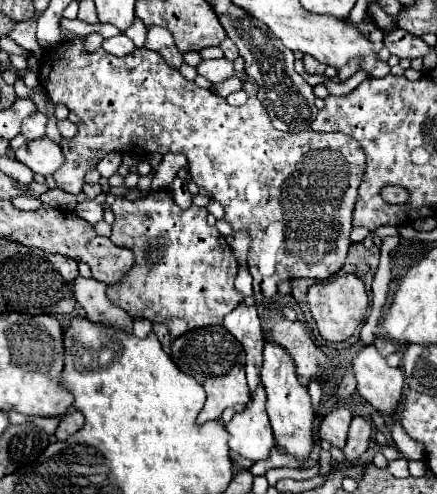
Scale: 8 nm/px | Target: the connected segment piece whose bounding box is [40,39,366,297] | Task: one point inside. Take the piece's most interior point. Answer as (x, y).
(294, 193)

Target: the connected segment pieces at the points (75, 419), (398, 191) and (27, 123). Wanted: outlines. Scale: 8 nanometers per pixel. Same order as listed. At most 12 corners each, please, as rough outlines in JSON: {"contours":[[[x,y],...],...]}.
{"contours":[[[80,411],[68,413],[56,429],[60,441],[74,435],[84,425]],[[384,187],[386,203],[406,203],[408,195],[402,187]],[[40,111],[22,121],[26,139],[40,139],[46,131],[46,115]]]}

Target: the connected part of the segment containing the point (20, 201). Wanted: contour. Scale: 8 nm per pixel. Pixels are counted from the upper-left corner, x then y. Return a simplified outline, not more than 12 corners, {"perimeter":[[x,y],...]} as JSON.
{"perimeter":[[27,196],[12,198],[16,208],[36,210],[42,205],[39,200]]}

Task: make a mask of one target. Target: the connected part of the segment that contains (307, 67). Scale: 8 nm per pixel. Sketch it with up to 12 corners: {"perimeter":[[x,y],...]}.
{"perimeter":[[304,55],[304,71],[322,75],[326,71],[324,63],[314,57]]}

